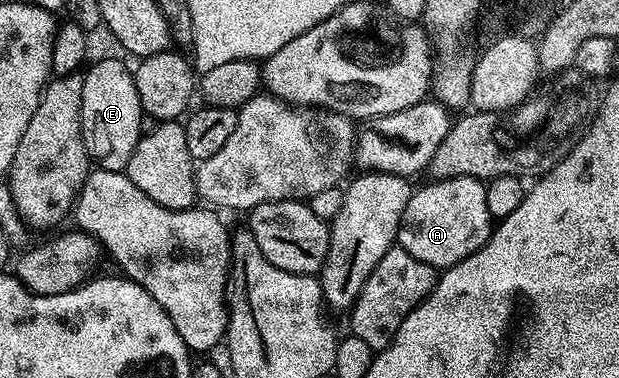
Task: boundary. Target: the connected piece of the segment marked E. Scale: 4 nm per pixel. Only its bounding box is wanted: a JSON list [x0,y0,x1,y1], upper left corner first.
[79,57,145,173]

